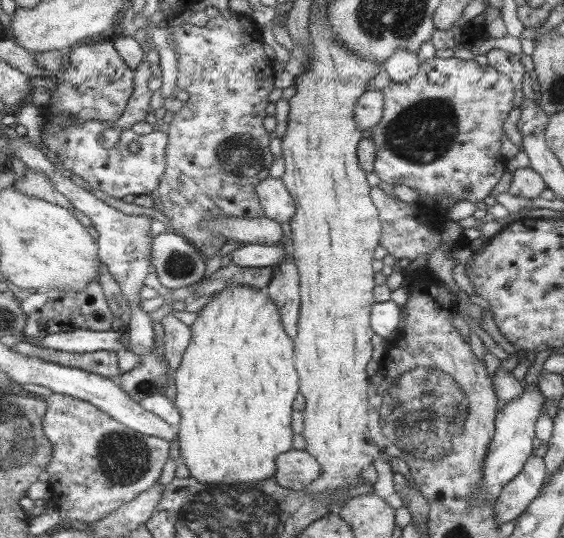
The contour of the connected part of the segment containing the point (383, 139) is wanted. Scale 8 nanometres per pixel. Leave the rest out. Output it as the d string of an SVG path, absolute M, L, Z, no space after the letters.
M433 57L421 63L418 72L409 81L395 83L383 71L366 84L367 91L381 92L384 102L381 118L370 136L376 146L372 171L379 180L393 187L404 184L413 188L417 196L427 194L434 201L432 207L436 208L436 199L442 198L443 194L456 199L455 203L482 201L489 194L489 188L499 182L499 176L505 170L503 158L499 156L501 126L507 118L507 110L512 109L513 100L513 82L509 77L487 65L479 66L473 60Z

